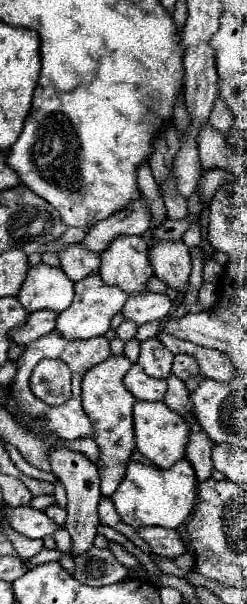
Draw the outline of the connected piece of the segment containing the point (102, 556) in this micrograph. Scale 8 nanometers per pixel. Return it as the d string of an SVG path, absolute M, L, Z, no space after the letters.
M90 547L86 553L74 555L74 573L84 585L112 585L128 577L128 569L114 557L110 549Z

